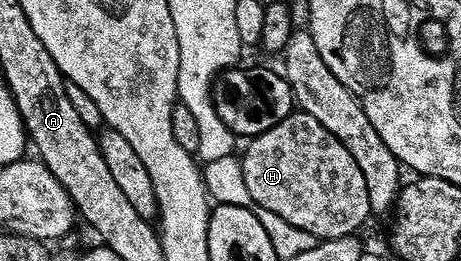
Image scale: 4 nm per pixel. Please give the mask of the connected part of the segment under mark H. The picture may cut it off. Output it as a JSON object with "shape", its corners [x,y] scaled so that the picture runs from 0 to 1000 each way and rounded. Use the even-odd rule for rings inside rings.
{"shape":[[[640,418],[605,479],[588,479],[570,510],[547,521],[538,536],[531,582],[521,582],[523,659],[527,693],[536,709],[536,739],[570,801],[588,801],[588,816],[605,816],[623,862],[640,862],[640,877],[657,877],[675,893],[690,923],[725,916],[781,889],[792,835],[803,835],[800,774],[796,770],[796,705],[787,693],[787,663],[779,632],[770,632],[770,602],[735,556],[683,448],[666,429]]]}

